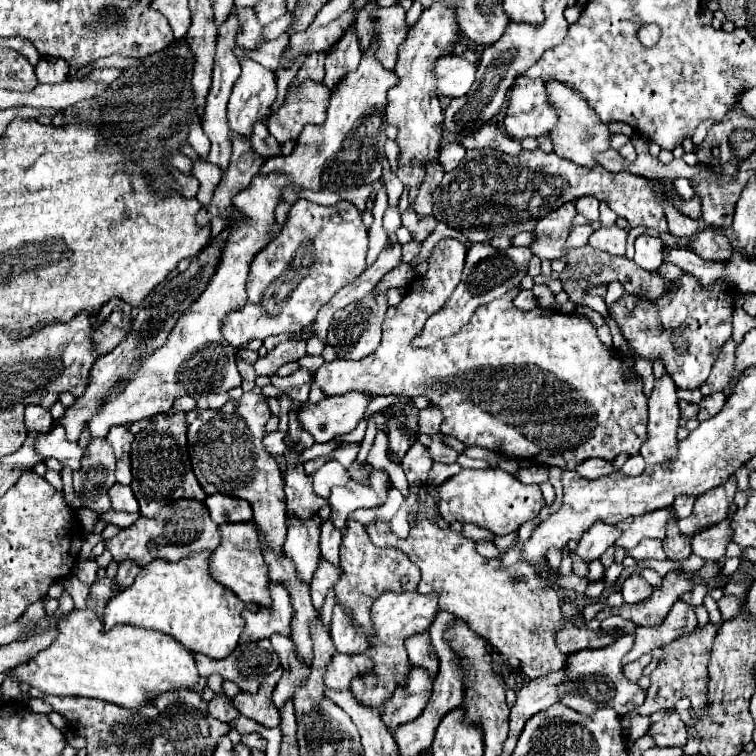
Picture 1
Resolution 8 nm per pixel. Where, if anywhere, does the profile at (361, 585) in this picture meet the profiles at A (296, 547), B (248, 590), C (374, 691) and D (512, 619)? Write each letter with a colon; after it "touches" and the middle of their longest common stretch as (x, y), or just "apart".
A: apart
B: apart
C: touches (377, 598)
D: touches (395, 548)

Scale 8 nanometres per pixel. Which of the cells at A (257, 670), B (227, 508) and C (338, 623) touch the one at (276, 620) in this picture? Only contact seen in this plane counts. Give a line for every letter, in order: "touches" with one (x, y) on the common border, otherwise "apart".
A: touches (255, 638)
B: apart
C: apart

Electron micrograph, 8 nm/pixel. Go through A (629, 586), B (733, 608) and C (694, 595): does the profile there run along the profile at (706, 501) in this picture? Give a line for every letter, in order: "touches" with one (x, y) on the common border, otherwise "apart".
A: apart
B: apart
C: apart

